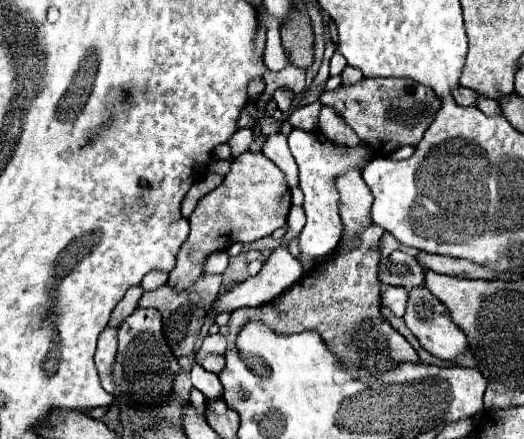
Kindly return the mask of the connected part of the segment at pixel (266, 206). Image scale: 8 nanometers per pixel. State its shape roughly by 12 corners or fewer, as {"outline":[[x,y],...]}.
{"outline":[[262,153],[232,161],[190,215],[168,285],[186,291],[212,251],[286,225],[284,173]]}

